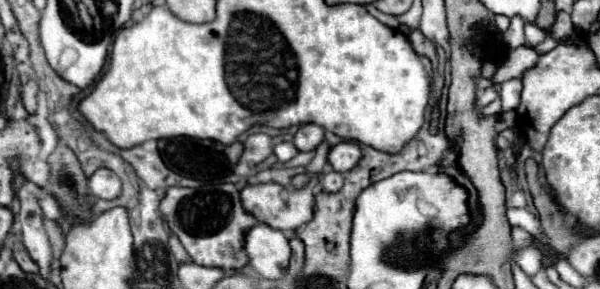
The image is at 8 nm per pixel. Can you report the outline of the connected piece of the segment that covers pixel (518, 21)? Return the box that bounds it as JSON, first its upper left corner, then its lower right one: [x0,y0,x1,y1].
[504,17,526,51]

